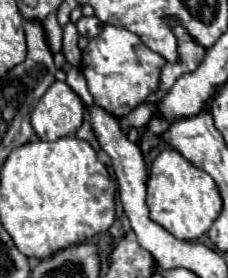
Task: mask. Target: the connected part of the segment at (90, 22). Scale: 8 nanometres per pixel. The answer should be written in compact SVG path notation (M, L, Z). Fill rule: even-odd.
M81 17L79 21L77 21L77 29L79 29L79 35L83 35L83 37L95 37L99 31L101 31L101 27L103 27L103 23L97 19L97 17Z

